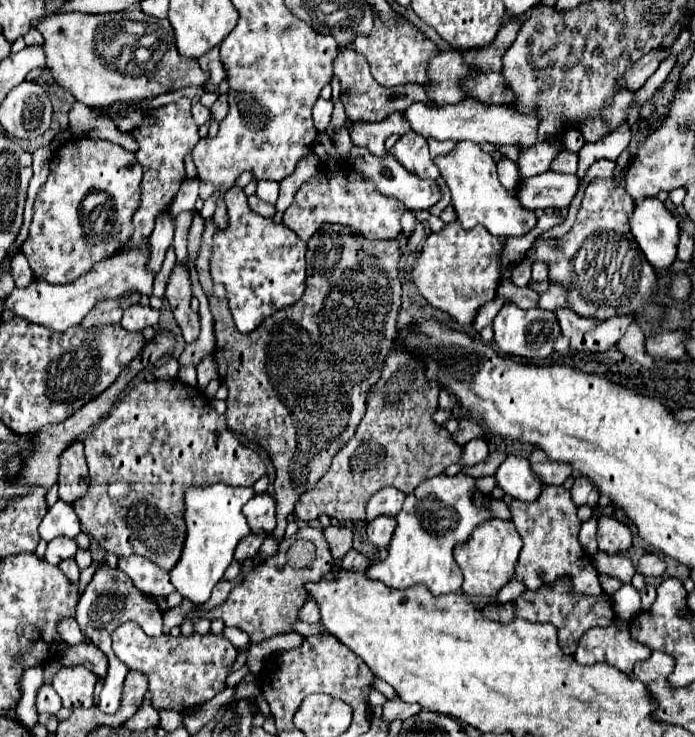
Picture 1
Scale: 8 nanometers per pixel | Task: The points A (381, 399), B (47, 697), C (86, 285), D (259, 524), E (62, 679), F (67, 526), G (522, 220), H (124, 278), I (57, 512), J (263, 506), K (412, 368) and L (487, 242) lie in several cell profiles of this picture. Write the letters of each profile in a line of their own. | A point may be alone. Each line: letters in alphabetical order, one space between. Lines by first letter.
A K
B
C H
D J
E
F I
G
L

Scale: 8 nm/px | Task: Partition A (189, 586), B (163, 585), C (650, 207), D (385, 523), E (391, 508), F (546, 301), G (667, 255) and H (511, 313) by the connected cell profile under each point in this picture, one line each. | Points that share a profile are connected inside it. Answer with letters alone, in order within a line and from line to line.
A
B
C G
D
E
F
H

